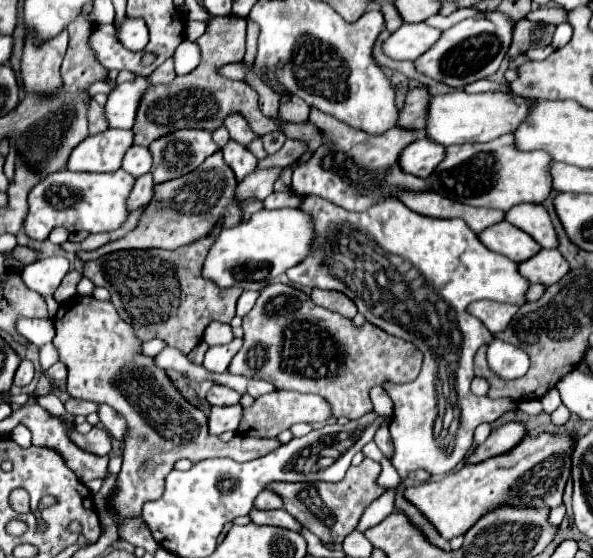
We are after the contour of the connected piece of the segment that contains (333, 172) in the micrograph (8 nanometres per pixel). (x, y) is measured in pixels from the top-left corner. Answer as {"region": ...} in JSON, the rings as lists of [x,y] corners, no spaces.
{"region":[[[314,106],[310,108],[308,122],[312,122],[322,134],[322,146],[304,164],[298,164],[294,168],[292,190],[296,194],[324,196],[326,200],[332,200],[334,204],[350,212],[364,212],[378,198],[396,196],[396,188],[428,188],[424,180],[416,176],[404,176],[404,172],[400,172],[400,166],[396,164],[400,148],[416,138],[424,138],[424,130],[412,134],[390,128],[388,132],[384,132],[384,136],[368,136]]]}

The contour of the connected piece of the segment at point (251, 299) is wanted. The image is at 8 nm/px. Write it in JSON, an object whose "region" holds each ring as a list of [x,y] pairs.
{"region":[[[242,292],[240,298],[238,298],[238,316],[246,316],[248,310],[252,310],[256,298],[260,296],[260,292]]]}

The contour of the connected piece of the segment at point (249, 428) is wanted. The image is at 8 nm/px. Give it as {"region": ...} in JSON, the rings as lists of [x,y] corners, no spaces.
{"region":[[[276,390],[260,396],[250,408],[242,410],[242,420],[238,426],[240,436],[256,438],[276,438],[280,432],[288,430],[296,422],[326,422],[330,418],[328,402],[316,394],[300,394],[294,390]]]}

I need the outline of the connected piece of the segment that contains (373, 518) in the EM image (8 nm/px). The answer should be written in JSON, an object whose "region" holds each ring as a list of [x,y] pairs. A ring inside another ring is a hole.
{"region":[[[386,490],[384,496],[380,496],[378,500],[374,500],[362,514],[356,530],[358,532],[366,532],[368,528],[380,524],[390,512],[394,510],[394,490]]]}

